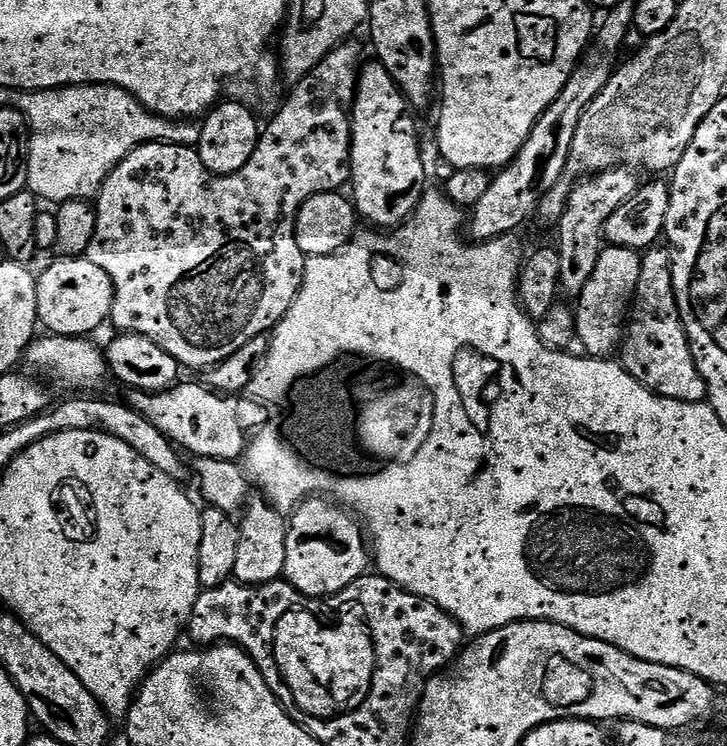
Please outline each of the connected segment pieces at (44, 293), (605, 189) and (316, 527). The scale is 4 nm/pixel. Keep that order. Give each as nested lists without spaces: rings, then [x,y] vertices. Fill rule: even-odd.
[[[56,258],[56,261],[36,276],[36,293],[38,294],[38,324],[45,333],[54,336],[91,337],[95,328],[100,328],[112,315],[114,302],[114,286],[110,282],[110,274],[94,266],[87,258]]]
[[[617,170],[614,172],[598,172],[577,183],[573,187],[572,192],[568,195],[566,202],[566,210],[562,214],[558,231],[560,231],[560,241],[554,244],[558,258],[561,259],[561,278],[559,291],[565,296],[578,298],[582,294],[582,290],[586,290],[586,282],[590,282],[590,274],[594,274],[594,266],[598,266],[598,258],[602,249],[605,247],[604,227],[610,218],[610,214],[614,214],[614,210],[618,210],[618,206],[622,206],[632,195],[635,194],[638,187],[637,173],[632,170]]]
[[[309,498],[295,512],[291,513],[286,538],[286,566],[283,579],[297,588],[305,598],[336,596],[347,590],[359,576],[365,575],[369,568],[370,548],[366,543],[365,529],[361,527],[357,517],[349,509],[328,498]]]

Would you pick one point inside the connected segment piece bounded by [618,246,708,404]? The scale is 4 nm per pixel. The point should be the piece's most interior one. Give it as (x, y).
(654, 350)

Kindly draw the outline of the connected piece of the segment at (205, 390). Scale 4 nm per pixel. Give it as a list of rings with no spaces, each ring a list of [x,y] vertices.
[[[177,383],[175,388],[167,388],[165,392],[133,391],[130,403],[147,420],[154,422],[154,426],[162,430],[177,449],[192,452],[193,457],[239,461],[246,451],[246,435],[233,401],[203,383],[184,383]]]

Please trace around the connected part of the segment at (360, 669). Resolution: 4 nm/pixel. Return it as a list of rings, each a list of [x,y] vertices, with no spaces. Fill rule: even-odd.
[[[306,608],[296,609],[278,622],[275,654],[280,675],[293,691],[299,708],[306,714],[331,719],[352,712],[372,692],[376,647],[371,633],[361,623],[324,626]]]

